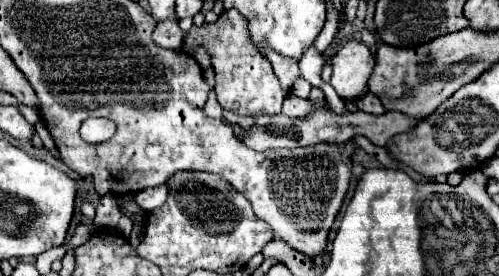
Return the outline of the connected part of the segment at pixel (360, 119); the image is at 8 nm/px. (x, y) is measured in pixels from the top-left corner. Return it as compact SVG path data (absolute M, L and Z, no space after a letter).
M312 88L310 92L310 100L316 104L316 110L310 112L304 118L286 118L284 114L276 114L276 116L254 116L256 124L254 128L250 128L248 132L244 132L244 144L252 150L270 150L270 148L298 148L298 146L314 146L320 142L328 142L328 144L344 144L348 142L354 134L362 134L366 136L370 142L374 142L376 146L386 146L386 142L402 132L410 132L414 128L414 124L418 124L418 118L410 118L404 116L400 112L386 112L382 116L374 116L374 114L366 114L366 112L346 112L344 116L334 114L330 108L326 108L326 100L320 88Z

